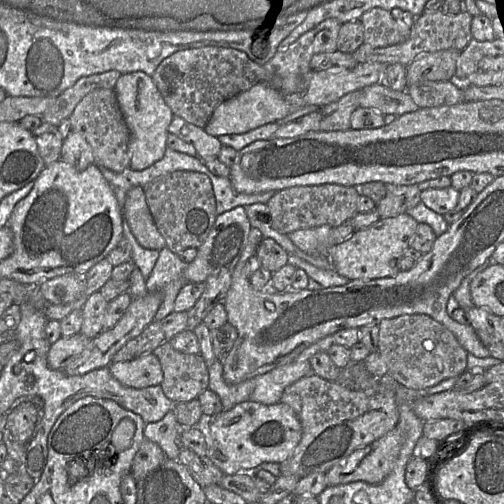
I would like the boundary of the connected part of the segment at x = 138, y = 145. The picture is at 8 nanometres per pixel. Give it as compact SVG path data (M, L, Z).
M143 71L122 74L117 79L113 90L130 132L128 144L130 168L137 171L144 170L164 156L173 113L152 77Z

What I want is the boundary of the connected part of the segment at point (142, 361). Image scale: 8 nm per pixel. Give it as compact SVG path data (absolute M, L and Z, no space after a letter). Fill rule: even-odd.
M148 353L129 361L112 362L109 371L121 384L133 388L161 385L163 371L159 359Z

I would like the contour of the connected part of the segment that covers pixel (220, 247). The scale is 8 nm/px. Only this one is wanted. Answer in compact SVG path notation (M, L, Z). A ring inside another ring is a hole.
M243 206L217 215L214 226L206 240L198 248L194 260L187 266L184 273L185 280L187 282L205 282L209 276L218 274L222 270L233 270L247 244L251 228L246 209Z

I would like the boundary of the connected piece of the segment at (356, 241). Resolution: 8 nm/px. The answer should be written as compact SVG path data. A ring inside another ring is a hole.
M409 211L393 218L379 219L365 229L355 230L349 238L330 248L335 270L349 280L396 276L401 271L399 260L410 246L419 224Z

